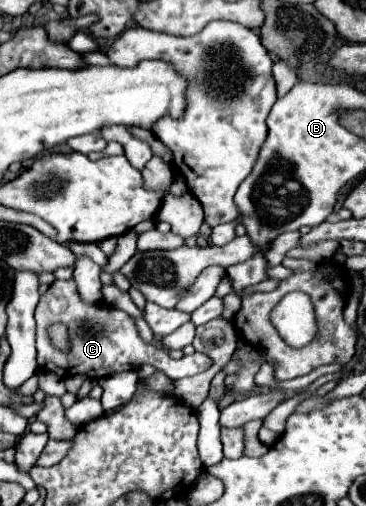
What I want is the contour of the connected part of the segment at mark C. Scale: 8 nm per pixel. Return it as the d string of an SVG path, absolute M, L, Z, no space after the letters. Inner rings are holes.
M73 278L55 280L49 286L45 296L41 296L39 300L39 306L35 310L35 320L37 320L37 364L39 368L45 368L47 372L57 374L59 378L67 378L75 374L87 374L89 378L105 378L109 374L137 370L143 364L151 364L157 370L161 370L165 376L169 376L171 380L177 380L177 378L205 372L213 364L207 354L193 352L191 356L183 356L175 360L167 352L161 352L157 346L145 342L139 336L135 320L127 312L115 306L107 306L105 302L89 304L81 300ZM57 322L69 328L69 350L67 352L55 348L49 340L47 328Z

